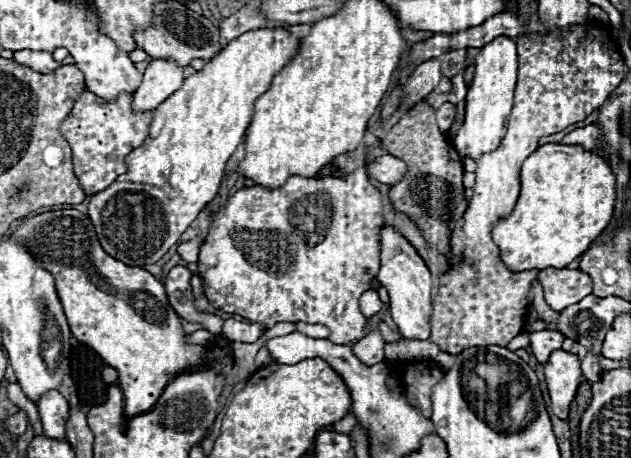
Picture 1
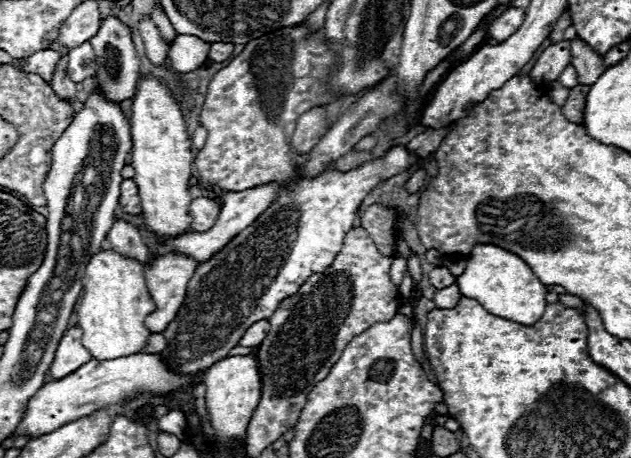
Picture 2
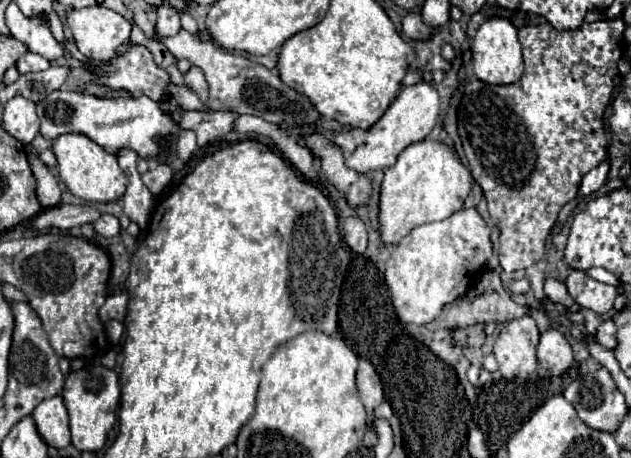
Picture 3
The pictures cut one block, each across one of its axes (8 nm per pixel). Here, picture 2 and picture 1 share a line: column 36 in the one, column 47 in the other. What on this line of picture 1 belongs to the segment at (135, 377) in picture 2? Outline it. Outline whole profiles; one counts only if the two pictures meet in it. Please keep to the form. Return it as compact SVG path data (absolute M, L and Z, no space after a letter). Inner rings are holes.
M48 390L36 400L40 422L44 426L44 436L48 438L62 438L66 432L66 418L68 418L68 400L56 392Z

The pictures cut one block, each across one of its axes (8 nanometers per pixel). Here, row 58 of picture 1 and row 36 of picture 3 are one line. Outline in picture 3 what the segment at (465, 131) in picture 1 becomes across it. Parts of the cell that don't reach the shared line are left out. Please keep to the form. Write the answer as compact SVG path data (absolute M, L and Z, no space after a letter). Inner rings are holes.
M488 18L472 42L472 68L474 74L486 84L514 84L522 76L522 46L516 28L506 18Z

